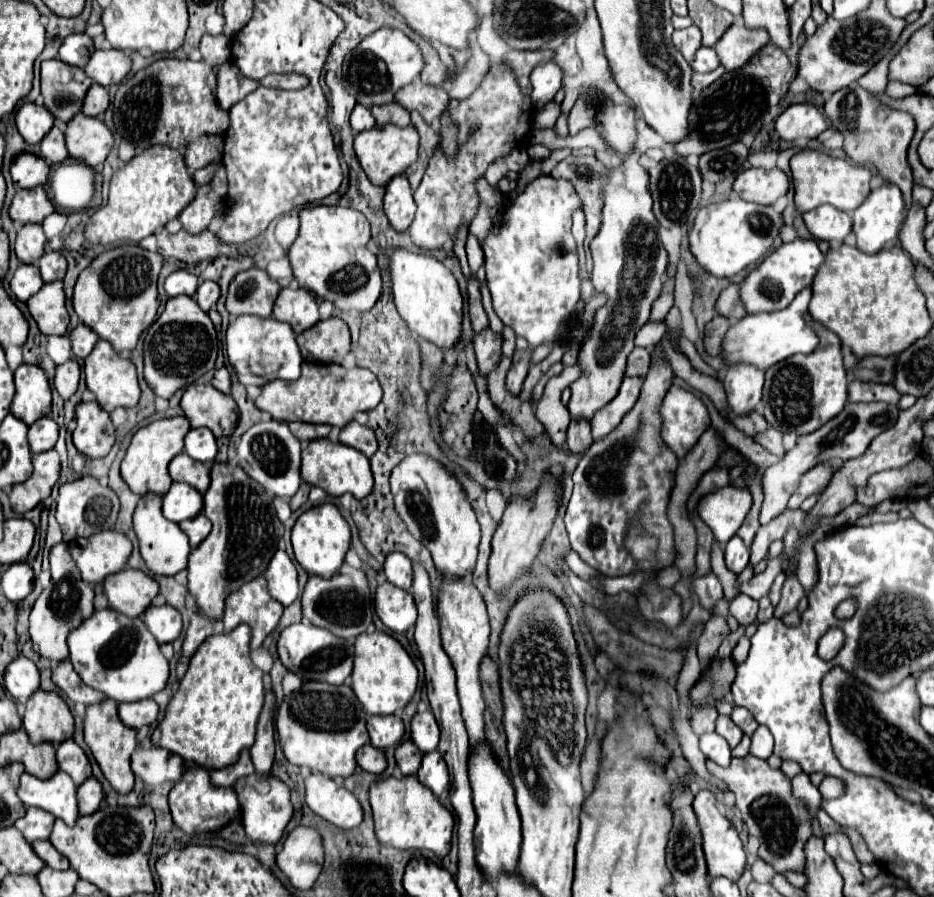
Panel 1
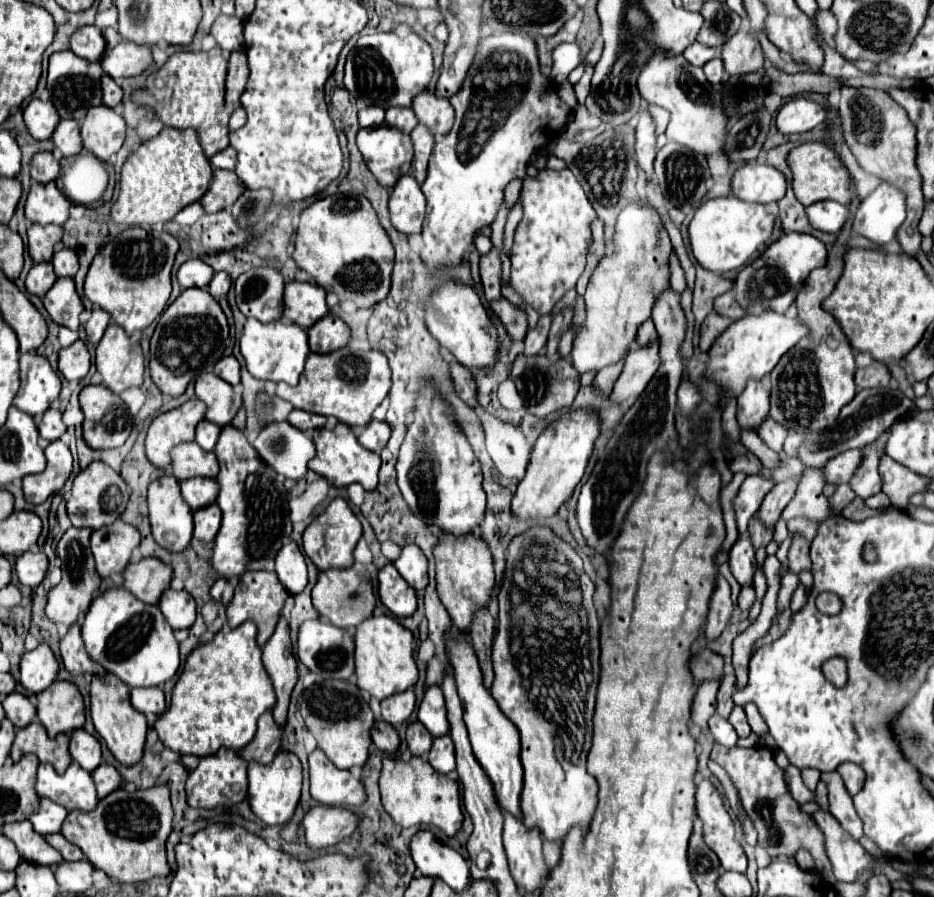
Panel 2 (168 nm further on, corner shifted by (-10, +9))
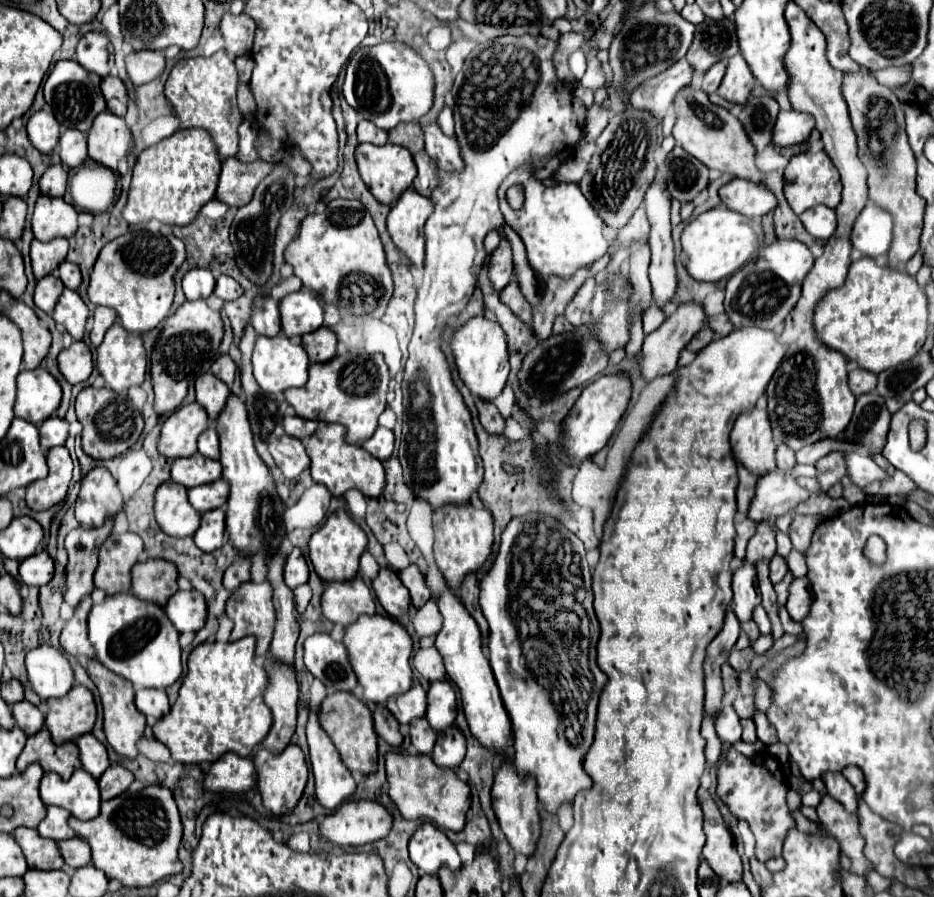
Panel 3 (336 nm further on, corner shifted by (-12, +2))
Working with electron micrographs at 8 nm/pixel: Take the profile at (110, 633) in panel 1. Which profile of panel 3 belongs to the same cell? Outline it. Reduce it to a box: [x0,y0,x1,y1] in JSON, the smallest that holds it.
[88,592,182,688]

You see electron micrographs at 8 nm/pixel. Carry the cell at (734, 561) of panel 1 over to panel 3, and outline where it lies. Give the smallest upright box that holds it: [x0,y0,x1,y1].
[730,562,762,622]

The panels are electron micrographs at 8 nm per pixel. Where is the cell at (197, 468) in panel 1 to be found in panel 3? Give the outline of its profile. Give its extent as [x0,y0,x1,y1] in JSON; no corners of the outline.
[172,452,222,488]

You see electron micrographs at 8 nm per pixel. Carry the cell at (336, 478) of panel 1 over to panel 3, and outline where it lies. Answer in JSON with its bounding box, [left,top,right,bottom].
[304,424,384,496]

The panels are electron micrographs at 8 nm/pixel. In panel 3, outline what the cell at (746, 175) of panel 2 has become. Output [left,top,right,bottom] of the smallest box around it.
[720,178,776,218]

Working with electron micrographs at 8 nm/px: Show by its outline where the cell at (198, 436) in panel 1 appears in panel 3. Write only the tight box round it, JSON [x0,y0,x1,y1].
[198,426,220,460]

